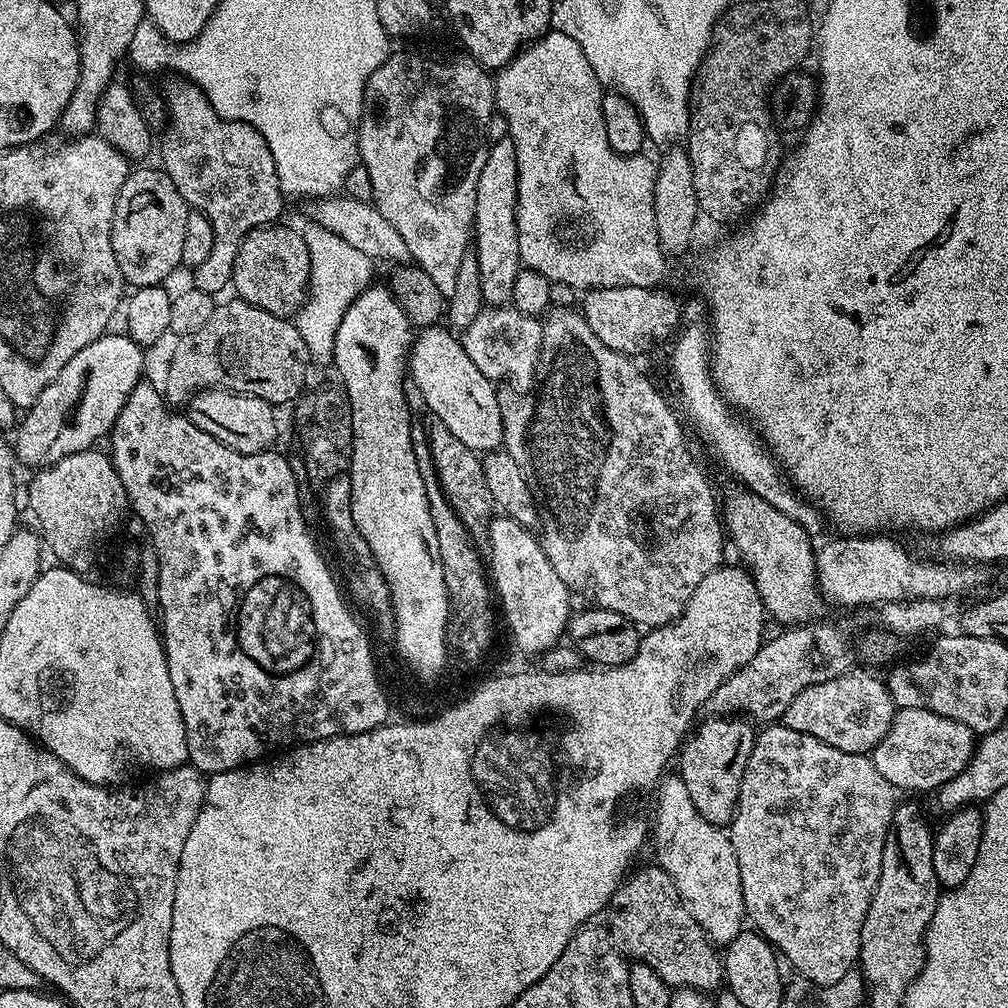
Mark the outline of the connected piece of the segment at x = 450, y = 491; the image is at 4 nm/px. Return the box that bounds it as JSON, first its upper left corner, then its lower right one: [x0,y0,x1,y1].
[427,422,494,541]

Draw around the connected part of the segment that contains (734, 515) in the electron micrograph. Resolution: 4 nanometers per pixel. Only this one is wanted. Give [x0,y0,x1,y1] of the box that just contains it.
[722,490,822,626]

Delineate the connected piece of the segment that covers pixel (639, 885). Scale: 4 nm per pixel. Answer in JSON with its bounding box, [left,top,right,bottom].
[606,866,724,993]

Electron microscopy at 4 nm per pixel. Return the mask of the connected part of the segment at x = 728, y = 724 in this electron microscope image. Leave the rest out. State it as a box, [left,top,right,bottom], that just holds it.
[678,716,758,826]

